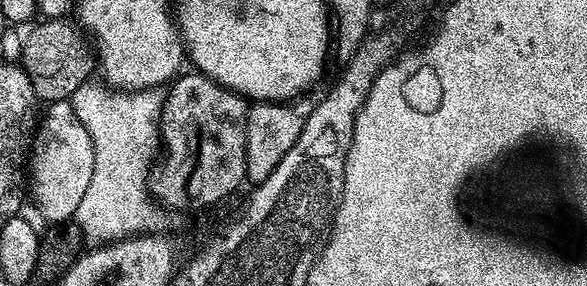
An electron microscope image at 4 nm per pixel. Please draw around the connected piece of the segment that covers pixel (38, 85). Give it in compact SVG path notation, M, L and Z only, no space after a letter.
M44 19L32 32L23 36L24 51L22 66L37 100L49 105L71 100L72 94L89 82L88 73L93 71L94 59L84 48L79 35L64 19Z

